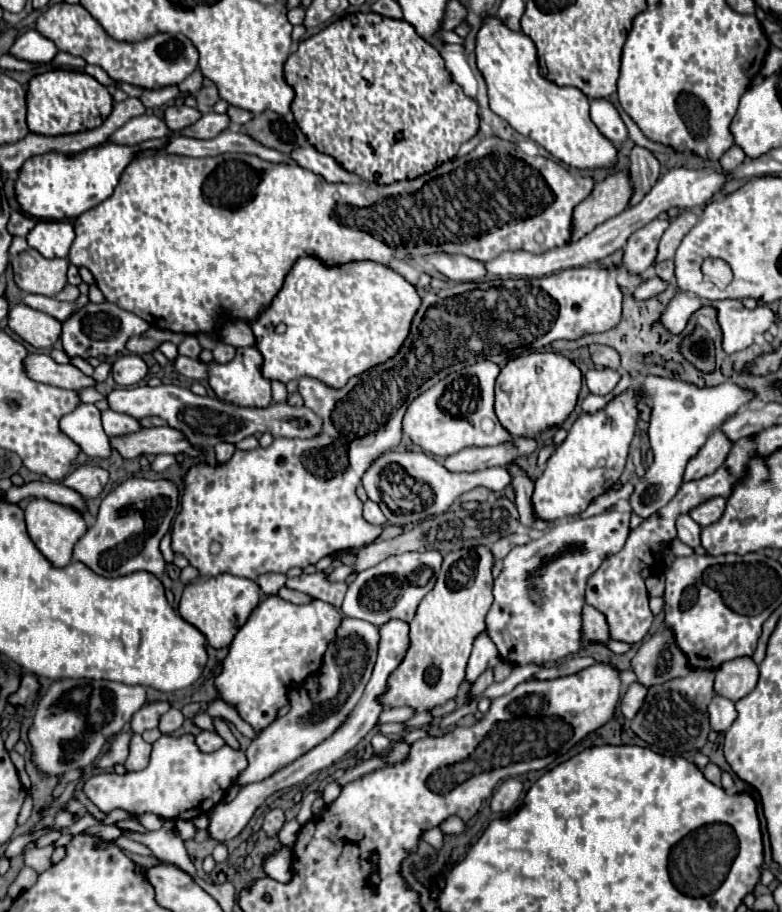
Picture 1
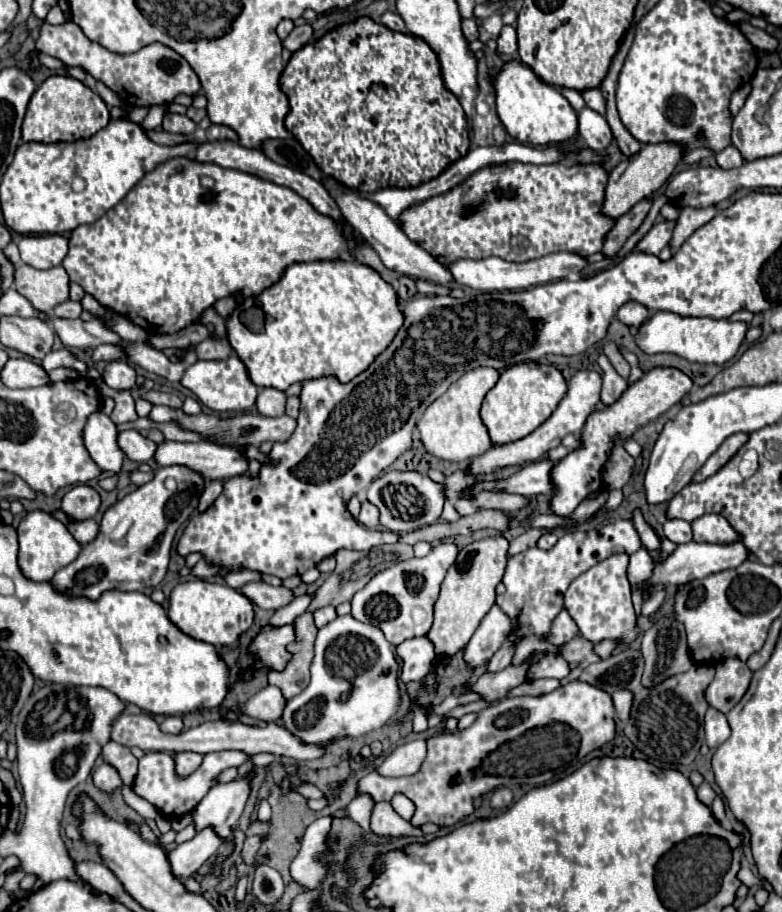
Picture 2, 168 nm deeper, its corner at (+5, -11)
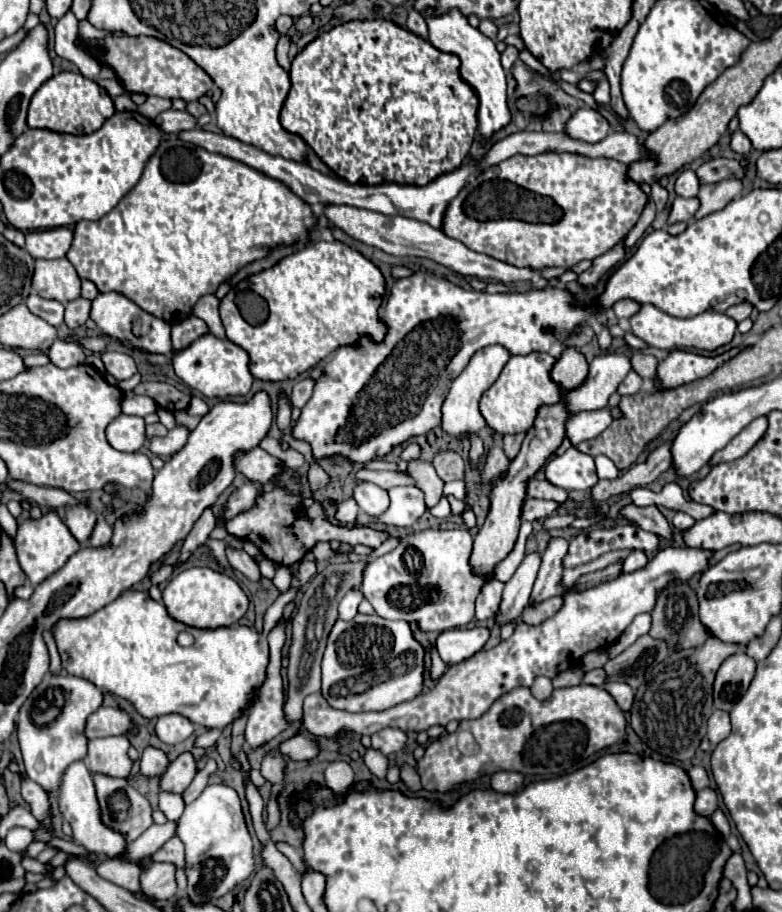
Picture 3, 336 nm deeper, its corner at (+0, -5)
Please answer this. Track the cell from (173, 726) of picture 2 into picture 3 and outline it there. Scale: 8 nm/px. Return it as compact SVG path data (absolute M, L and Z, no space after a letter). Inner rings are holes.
M165 714L157 720L155 734L165 744L179 744L193 734L193 724L181 714Z

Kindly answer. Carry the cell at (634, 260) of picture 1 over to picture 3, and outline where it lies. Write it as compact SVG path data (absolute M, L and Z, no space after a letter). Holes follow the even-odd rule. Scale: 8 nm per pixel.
M677 196L675 202L673 202L673 208L671 208L671 212L669 212L667 224L691 220L691 218L695 216L697 208L699 208L699 200L697 200L697 198L683 198L683 196Z

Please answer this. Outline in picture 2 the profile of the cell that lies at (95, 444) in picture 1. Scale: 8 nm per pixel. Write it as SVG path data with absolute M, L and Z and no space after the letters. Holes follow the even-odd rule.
M102 412L90 414L82 432L82 440L90 458L106 472L120 472L122 468L124 454L116 444L116 434L116 424Z

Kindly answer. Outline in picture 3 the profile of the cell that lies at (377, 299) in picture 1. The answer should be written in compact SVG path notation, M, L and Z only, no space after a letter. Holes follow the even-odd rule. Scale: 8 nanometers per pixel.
M319 240L309 244L285 256L273 268L249 276L249 282L267 300L267 320L257 326L243 322L231 294L221 300L219 314L227 338L249 354L249 370L259 380L297 378L335 348L355 344L363 334L371 334L375 342L381 342L387 334L379 320L379 306L385 296L383 274L343 242Z

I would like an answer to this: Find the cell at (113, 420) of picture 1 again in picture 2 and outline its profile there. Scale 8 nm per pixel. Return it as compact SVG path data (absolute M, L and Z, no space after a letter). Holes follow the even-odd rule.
M124 430L118 434L118 446L124 452L126 458L134 462L150 462L156 450L156 444L148 438L144 438L136 430Z

